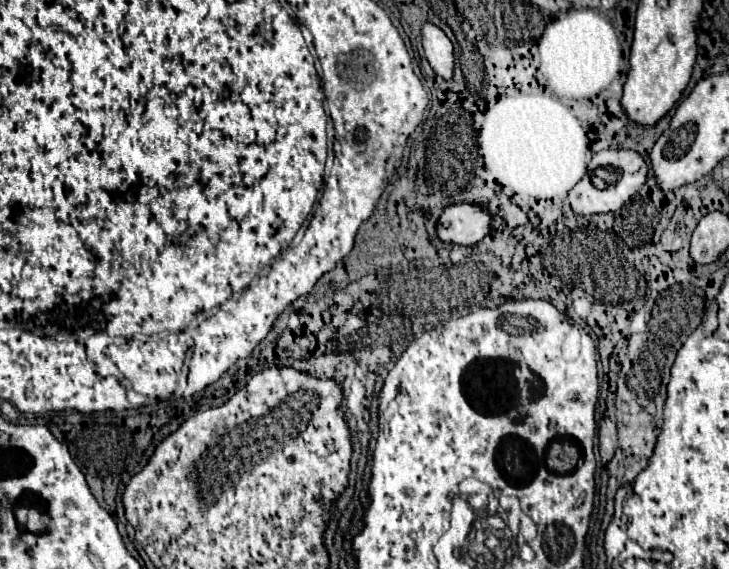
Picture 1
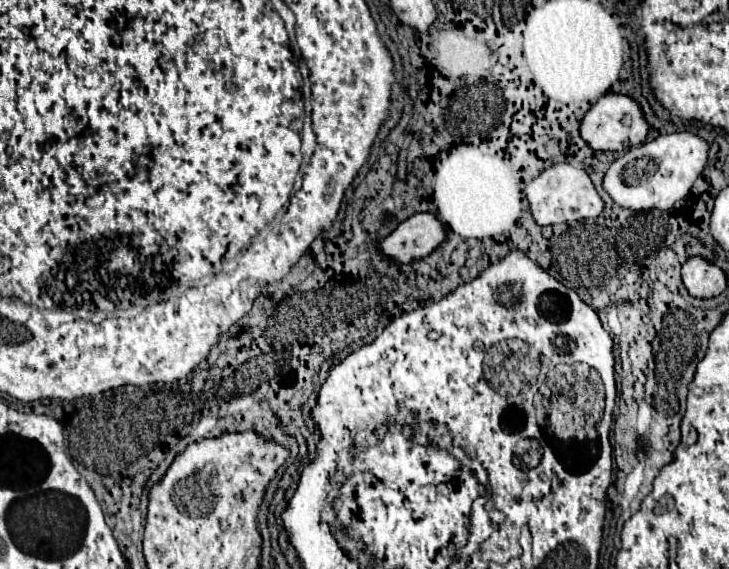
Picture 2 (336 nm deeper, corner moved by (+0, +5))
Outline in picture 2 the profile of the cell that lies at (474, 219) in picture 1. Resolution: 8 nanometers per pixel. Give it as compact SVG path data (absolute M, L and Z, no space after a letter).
M416 213L396 227L378 247L394 263L410 263L428 257L446 241L446 229L432 213Z

